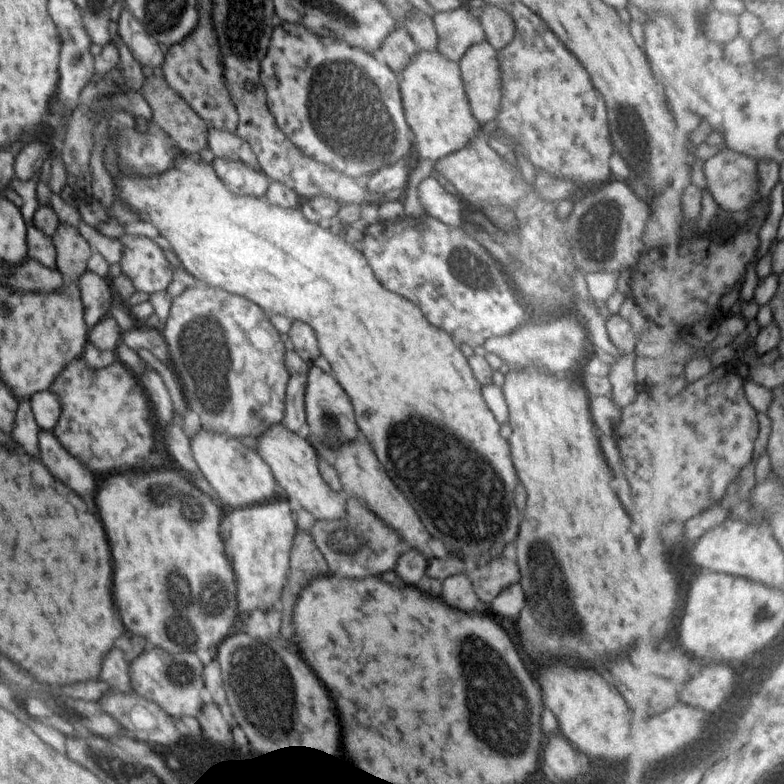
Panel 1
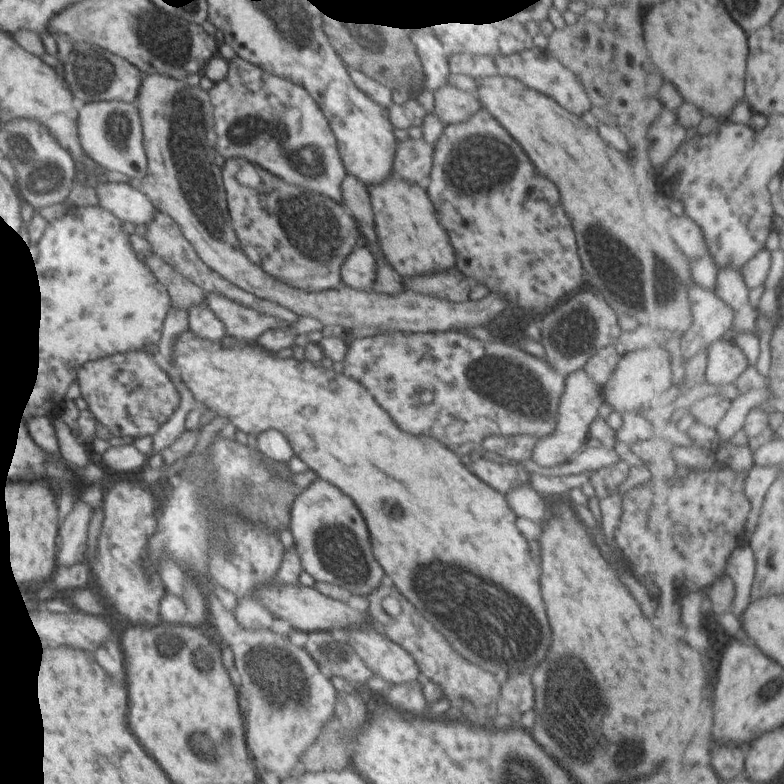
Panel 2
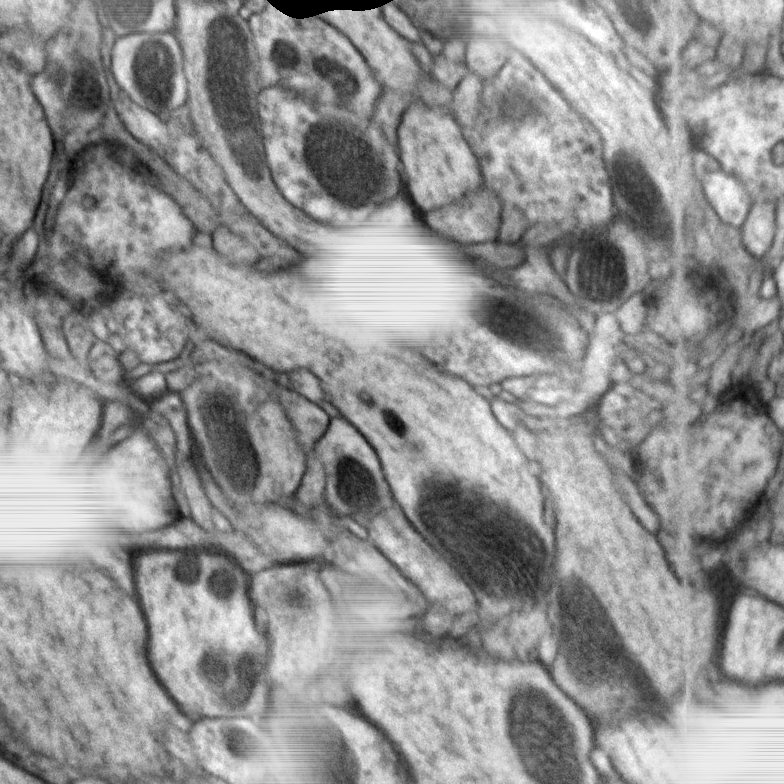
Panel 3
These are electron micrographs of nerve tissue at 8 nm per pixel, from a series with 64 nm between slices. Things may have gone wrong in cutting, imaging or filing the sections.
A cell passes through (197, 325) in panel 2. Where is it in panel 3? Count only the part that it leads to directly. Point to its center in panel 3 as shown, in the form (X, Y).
(232, 246)

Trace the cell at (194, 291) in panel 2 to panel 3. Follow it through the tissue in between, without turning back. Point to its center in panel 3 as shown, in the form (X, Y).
(203, 216)

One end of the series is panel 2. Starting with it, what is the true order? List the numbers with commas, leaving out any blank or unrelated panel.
2, 3, 1

